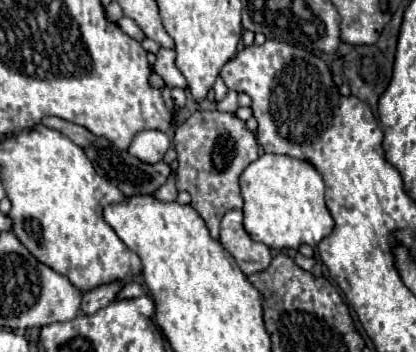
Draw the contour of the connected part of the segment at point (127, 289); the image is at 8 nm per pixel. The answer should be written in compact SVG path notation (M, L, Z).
M127 282L127 284L119 290L119 294L115 296L115 300L121 300L121 298L125 298L125 296L141 296L141 294L143 294L141 284L137 284L137 282Z

